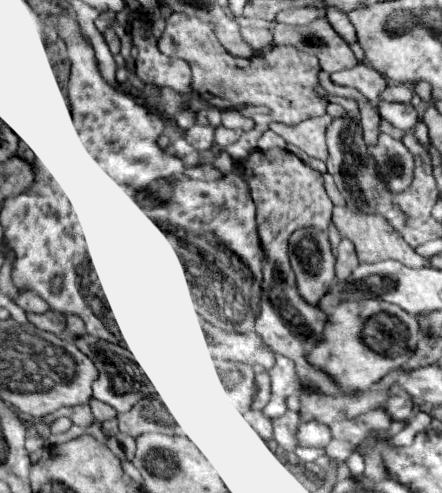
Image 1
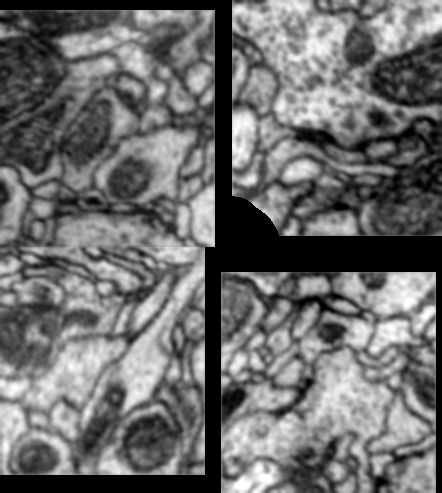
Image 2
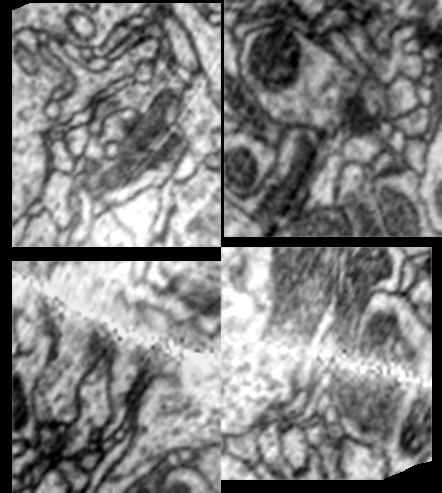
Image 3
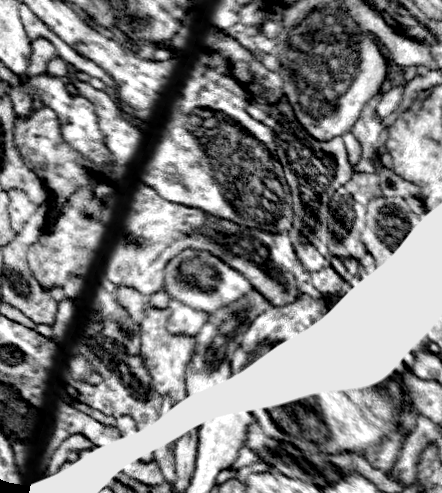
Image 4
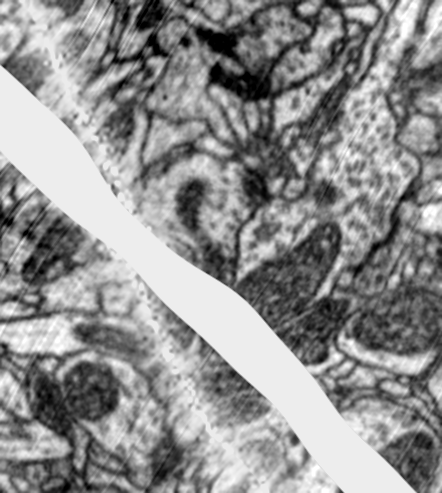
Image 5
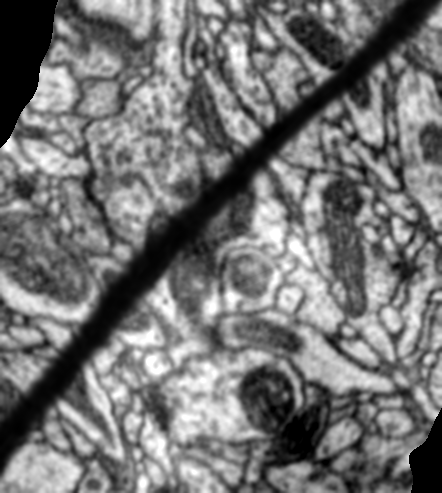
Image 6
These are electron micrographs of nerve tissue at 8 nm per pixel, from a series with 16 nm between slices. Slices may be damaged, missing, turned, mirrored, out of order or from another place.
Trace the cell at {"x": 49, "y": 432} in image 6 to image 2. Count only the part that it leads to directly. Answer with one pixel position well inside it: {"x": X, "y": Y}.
{"x": 188, "y": 188}

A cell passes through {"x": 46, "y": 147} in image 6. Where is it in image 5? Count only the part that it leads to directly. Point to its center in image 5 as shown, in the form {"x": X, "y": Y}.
{"x": 435, "y": 218}

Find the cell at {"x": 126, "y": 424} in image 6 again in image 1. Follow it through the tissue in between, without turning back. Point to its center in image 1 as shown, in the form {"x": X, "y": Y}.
{"x": 283, "y": 427}

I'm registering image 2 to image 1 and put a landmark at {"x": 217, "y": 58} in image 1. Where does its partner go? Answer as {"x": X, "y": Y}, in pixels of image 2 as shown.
{"x": 278, "y": 424}

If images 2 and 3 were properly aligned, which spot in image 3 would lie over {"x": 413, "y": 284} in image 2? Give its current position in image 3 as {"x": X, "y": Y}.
{"x": 24, "y": 152}

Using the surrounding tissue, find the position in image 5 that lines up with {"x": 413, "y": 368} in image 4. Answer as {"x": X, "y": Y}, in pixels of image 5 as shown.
{"x": 182, "y": 479}

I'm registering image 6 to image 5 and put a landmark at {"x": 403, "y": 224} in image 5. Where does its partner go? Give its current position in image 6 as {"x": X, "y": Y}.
{"x": 77, "y": 177}

